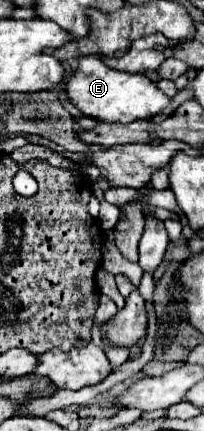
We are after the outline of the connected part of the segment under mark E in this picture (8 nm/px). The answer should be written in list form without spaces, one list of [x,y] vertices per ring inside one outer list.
[[[80,56],[78,70],[66,80],[64,86],[68,100],[88,118],[96,118],[100,122],[134,122],[134,120],[152,120],[152,116],[160,114],[168,104],[170,98],[156,88],[152,80],[144,74],[128,74],[108,68],[98,56]]]

